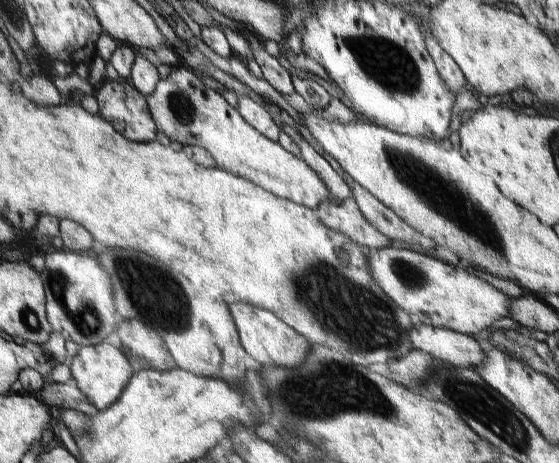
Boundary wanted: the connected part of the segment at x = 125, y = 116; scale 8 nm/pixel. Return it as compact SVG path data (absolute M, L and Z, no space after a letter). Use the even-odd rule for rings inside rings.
M106 80L94 90L98 102L98 114L110 122L126 140L154 142L156 124L148 112L144 94L140 94L126 80Z

